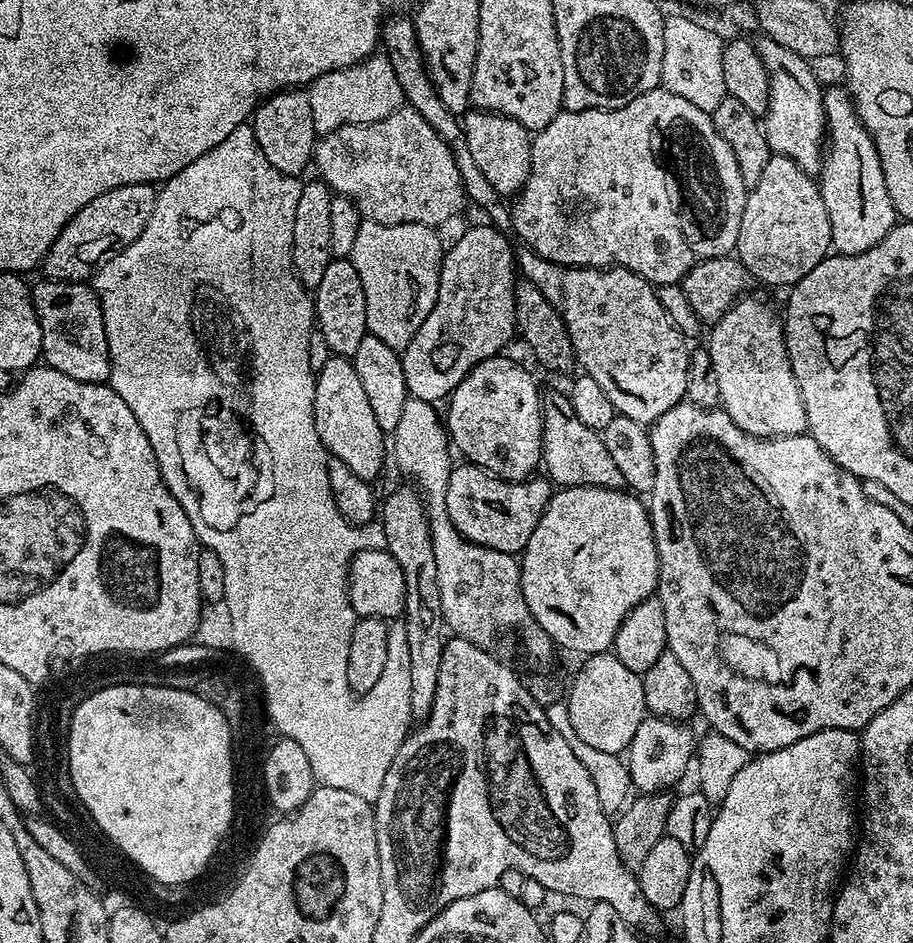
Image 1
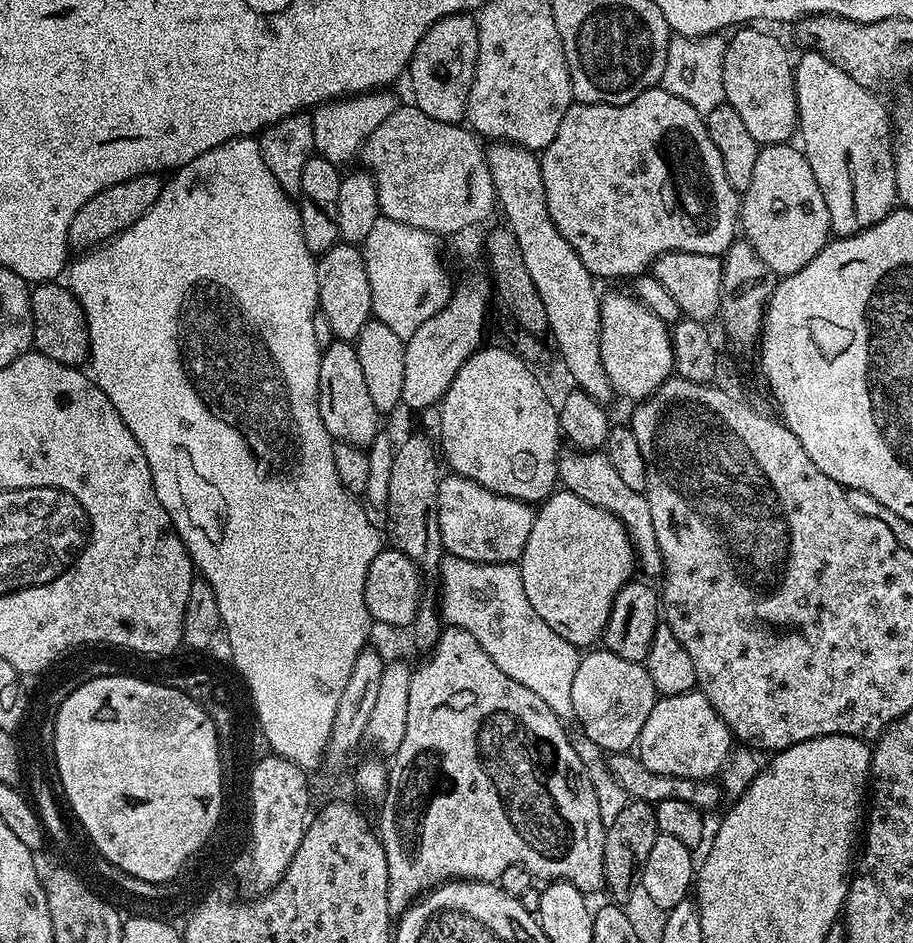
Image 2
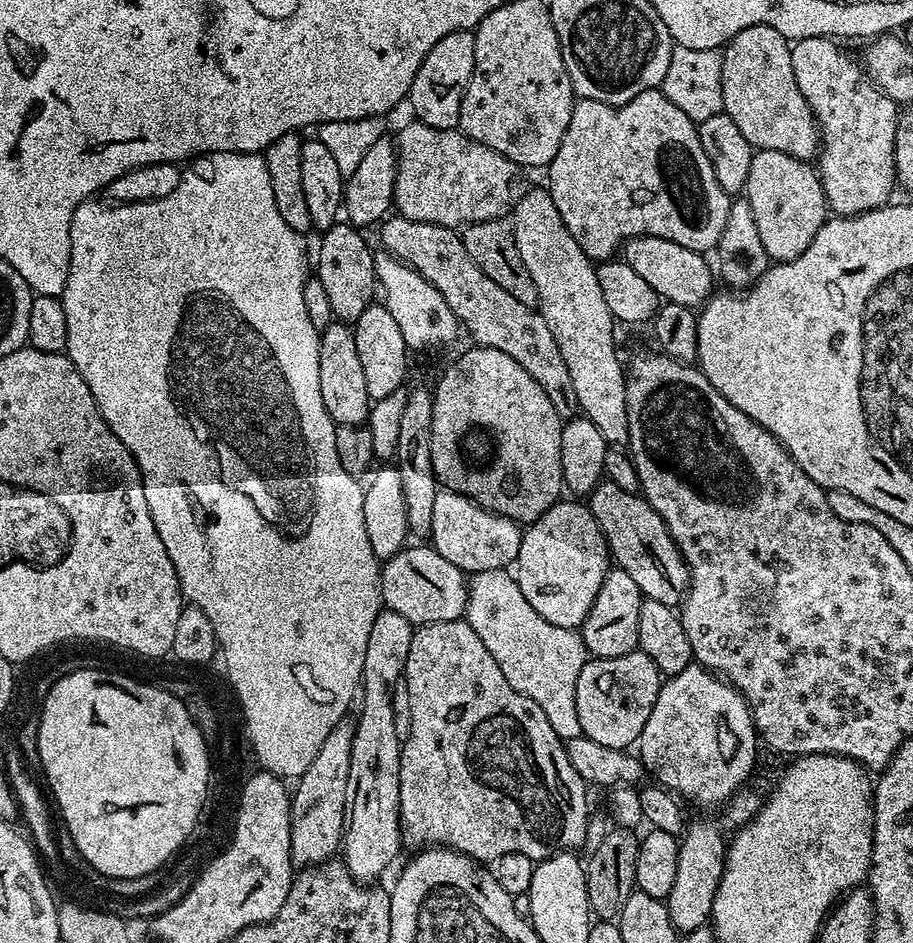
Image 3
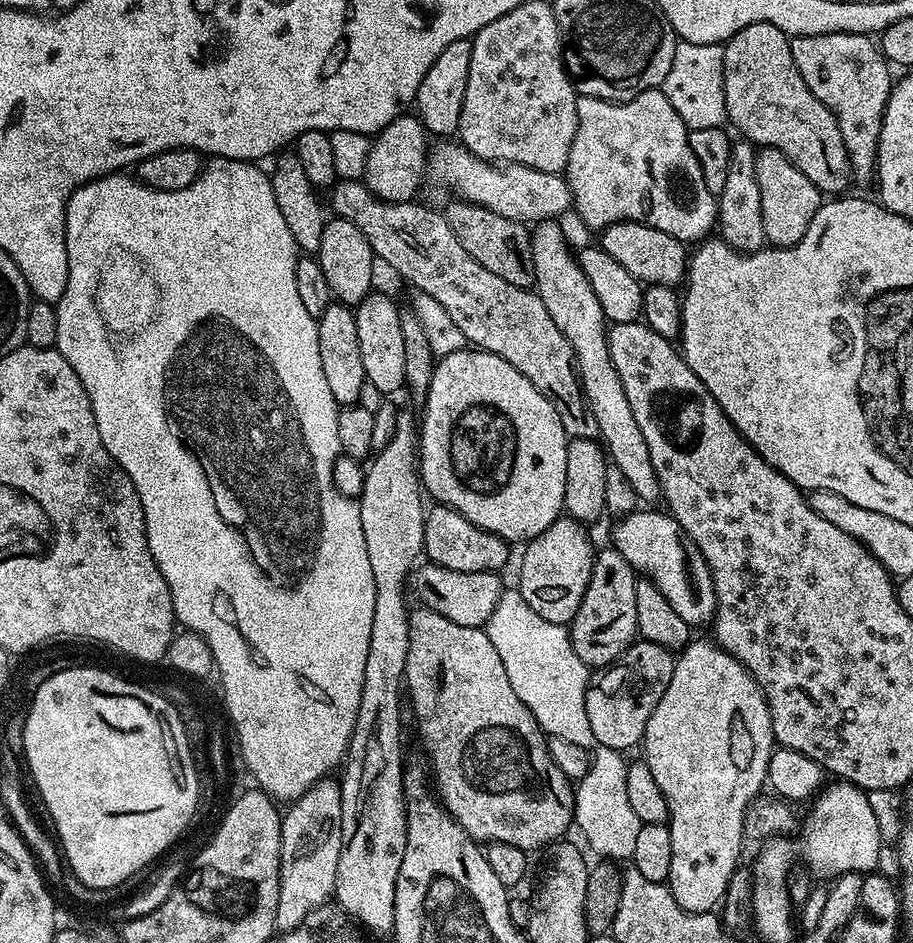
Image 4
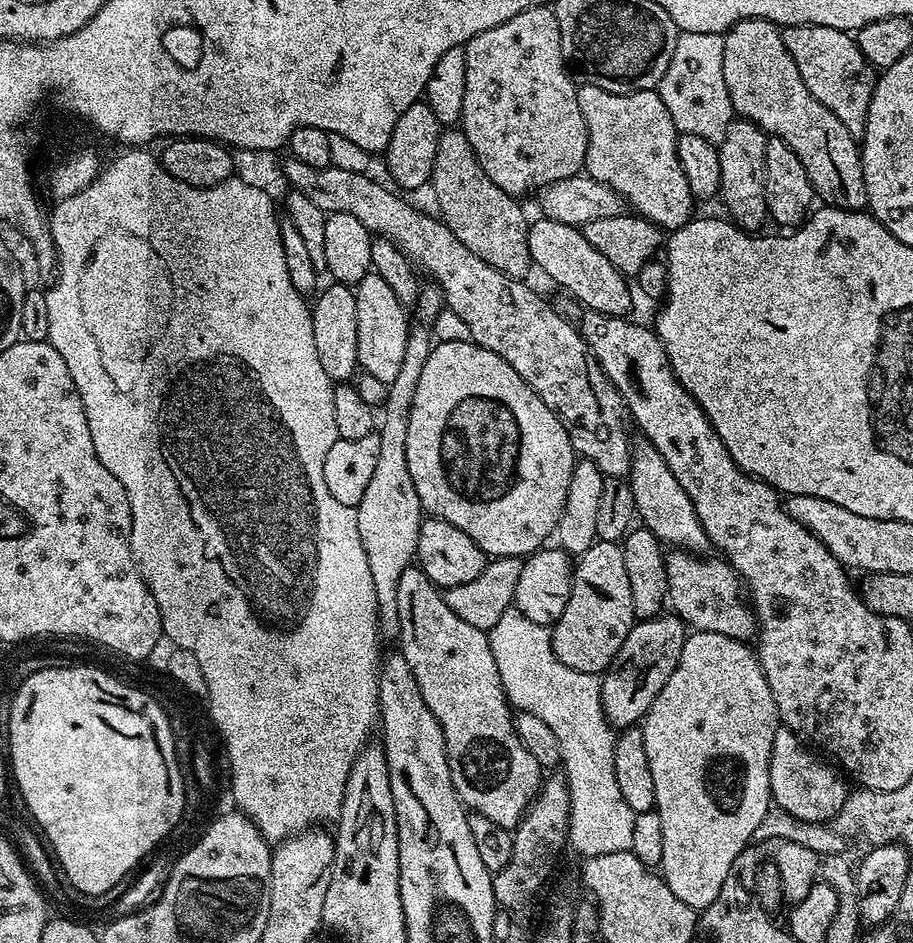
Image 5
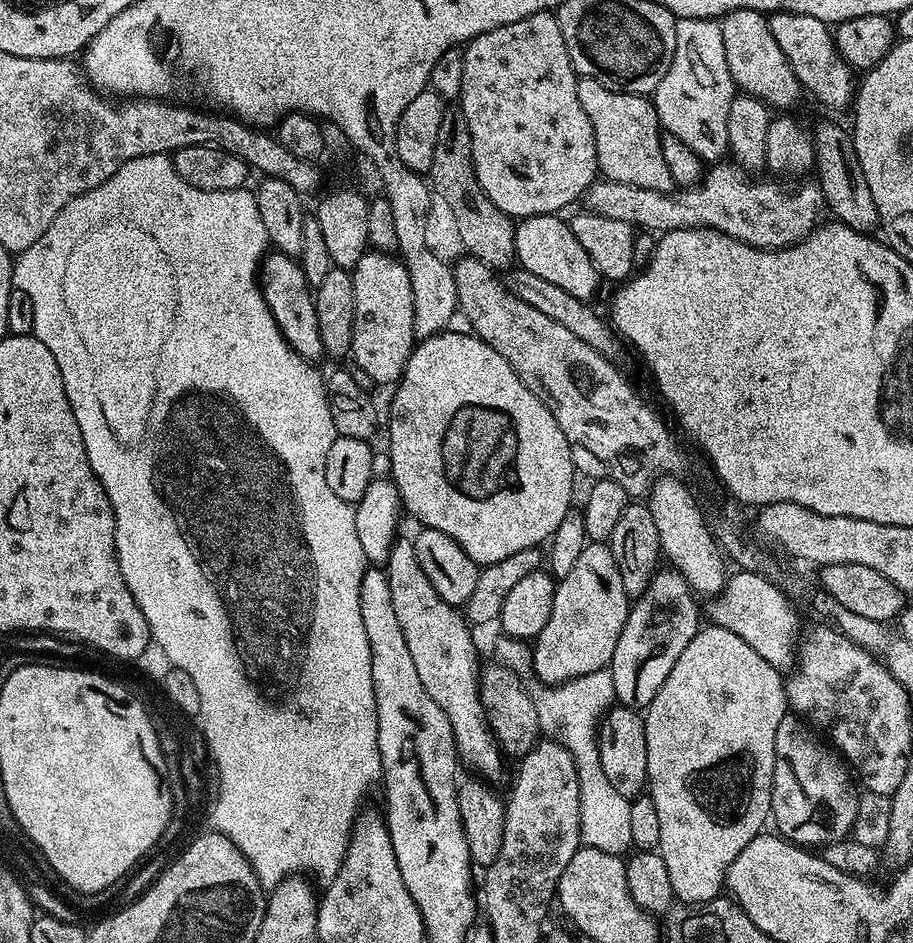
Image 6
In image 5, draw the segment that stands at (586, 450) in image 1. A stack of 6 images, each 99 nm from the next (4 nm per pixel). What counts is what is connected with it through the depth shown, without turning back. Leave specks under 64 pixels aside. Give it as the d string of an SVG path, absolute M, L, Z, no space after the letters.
M672 550L667 553L664 565L666 566L666 574L668 575L668 598L667 603L670 605L671 611L679 616L684 621L689 629L698 632L713 632L714 634L726 634L735 640L743 640L745 642L751 641L757 635L758 625L756 622L756 614L752 611L749 601L746 599L745 593L742 591L742 581L739 575L733 570L731 564L723 558L715 558L716 560L704 560L708 558L701 558L699 555L693 554L687 550Z

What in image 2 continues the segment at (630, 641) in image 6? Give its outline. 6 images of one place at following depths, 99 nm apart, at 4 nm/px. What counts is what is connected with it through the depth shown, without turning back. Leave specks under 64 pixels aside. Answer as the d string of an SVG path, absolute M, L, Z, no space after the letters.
M588 650L581 655L578 670L574 670L574 686L570 686L575 723L580 723L582 735L590 738L590 742L598 745L605 754L635 749L640 743L642 726L646 726L646 718L650 718L650 710L654 710L658 699L654 682L650 682L650 674L644 664L626 662L626 658L618 658L618 654L607 650L592 651L596 650Z

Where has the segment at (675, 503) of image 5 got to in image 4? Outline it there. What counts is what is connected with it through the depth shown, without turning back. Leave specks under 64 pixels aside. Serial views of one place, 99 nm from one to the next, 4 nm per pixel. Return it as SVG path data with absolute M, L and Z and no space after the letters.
M542 220L531 229L536 279L534 291L542 298L550 318L554 318L554 326L558 326L558 330L566 334L566 342L570 342L572 353L576 356L576 370L584 401L598 422L599 437L611 463L618 466L629 479L639 501L658 500L661 497L660 483L654 474L650 450L647 449L638 421L634 419L634 410L630 410L626 390L622 390L622 378L618 378L618 370L614 370L614 362L610 358L609 325L604 319L604 311L602 306L598 306L598 298L594 290L590 290L586 274L582 274L579 259L568 249L568 240L558 225L556 220Z

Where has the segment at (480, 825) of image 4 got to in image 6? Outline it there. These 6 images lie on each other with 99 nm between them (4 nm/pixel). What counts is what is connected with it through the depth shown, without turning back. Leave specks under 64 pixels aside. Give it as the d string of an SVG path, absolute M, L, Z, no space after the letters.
M398 538L392 543L386 571L390 598L394 598L394 614L398 614L402 634L406 634L406 646L410 646L418 678L422 678L426 694L442 706L456 739L459 759L477 768L481 777L492 778L488 776L499 770L502 749L492 735L480 701L482 663L476 657L476 644L472 641L473 629L469 621L461 613L460 617L456 613L459 611L445 602L434 586L430 586L430 578L426 578L426 570L422 570L422 562L418 562L415 539Z

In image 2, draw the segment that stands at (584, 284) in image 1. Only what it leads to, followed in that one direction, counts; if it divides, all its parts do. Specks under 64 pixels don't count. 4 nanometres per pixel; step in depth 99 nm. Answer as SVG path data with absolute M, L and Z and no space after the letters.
M631 291L612 292L600 301L600 353L606 378L610 378L612 391L617 397L625 396L631 402L646 399L658 386L662 386L674 372L672 334Z

